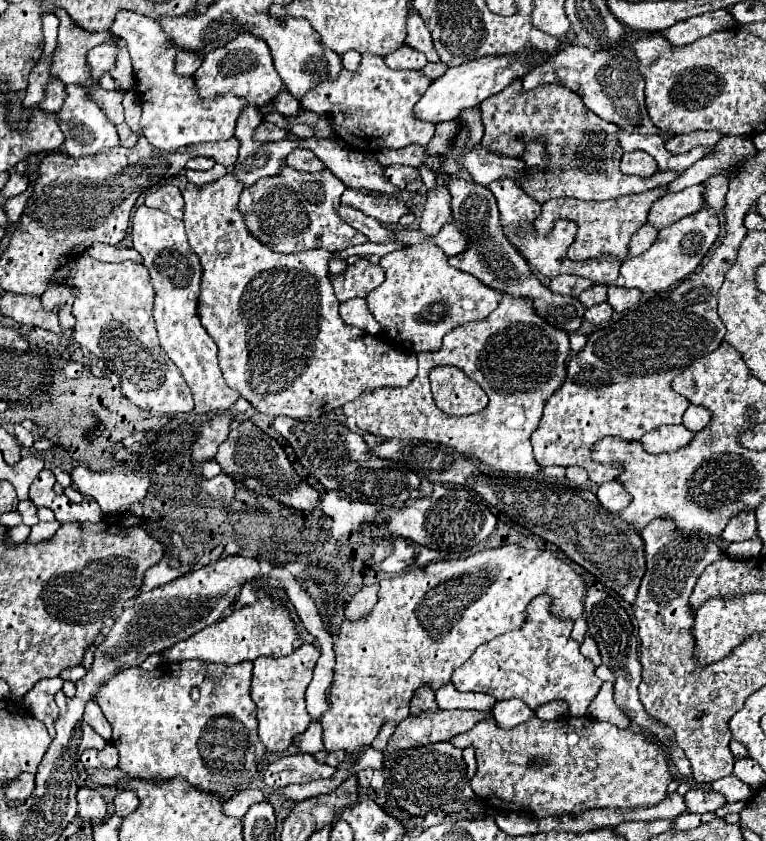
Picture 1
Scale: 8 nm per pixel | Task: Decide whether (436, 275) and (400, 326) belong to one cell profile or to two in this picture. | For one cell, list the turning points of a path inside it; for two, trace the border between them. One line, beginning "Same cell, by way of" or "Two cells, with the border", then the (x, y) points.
Same cell, by way of (415, 309), (407, 312), (405, 328)

